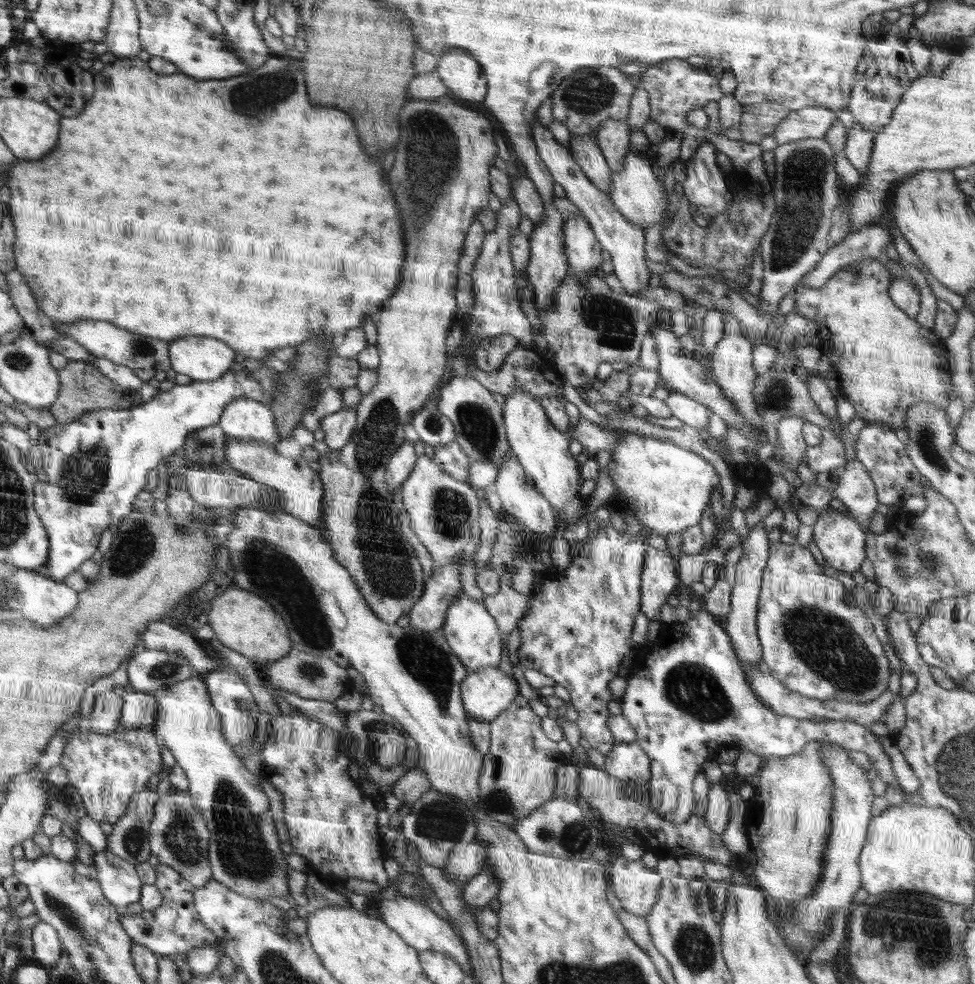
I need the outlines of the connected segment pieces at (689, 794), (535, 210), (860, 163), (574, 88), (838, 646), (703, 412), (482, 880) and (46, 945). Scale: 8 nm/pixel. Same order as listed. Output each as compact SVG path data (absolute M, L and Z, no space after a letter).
M696 611L690 620L686 620L688 630L676 638L668 648L666 642L649 650L642 666L627 678L627 687L618 699L622 716L635 730L636 742L648 755L651 763L649 793L651 807L666 820L676 824L686 822L695 805L693 780L703 773L702 764L715 760L722 748L735 748L753 752L763 758L771 756L790 756L798 754L805 744L812 741L830 741L853 751L862 751L874 759L877 776L885 784L891 785L897 778L890 764L888 755L878 738L864 725L850 721L812 722L810 719L795 719L784 716L768 708L757 694L749 687L745 673L740 668L737 654L731 644L730 636L714 621L708 611Z
M524 173L511 182L511 194L521 212L534 224L543 219L545 208L542 197L537 193L534 183Z
M856 124L852 125L847 133L848 140L846 140L845 155L858 172L864 172L870 162L875 134L872 134L871 130Z
M582 68L560 81L551 94L553 120L564 124L572 137L588 135L596 139L596 132L605 120L627 120L637 86L637 80L616 68Z
M771 543L769 560L757 602L757 634L763 650L762 660L784 686L808 698L872 702L887 688L891 669L870 618L858 606L846 603L847 590L841 581L820 570L810 550L799 543Z
M670 391L664 401L668 405L671 415L681 420L684 425L695 429L708 427L709 411L703 404L676 391Z
M482 871L473 876L463 888L462 898L469 908L478 908L478 912L487 906L498 894L499 882L493 872Z
M40 921L31 928L31 939L37 963L48 967L58 963L58 960L61 959L63 946L57 929L52 928L48 923Z

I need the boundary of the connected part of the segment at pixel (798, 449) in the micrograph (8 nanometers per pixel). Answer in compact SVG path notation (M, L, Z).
M787 416L777 424L778 445L782 447L781 459L788 469L797 470L808 447L803 439L805 421L797 416Z

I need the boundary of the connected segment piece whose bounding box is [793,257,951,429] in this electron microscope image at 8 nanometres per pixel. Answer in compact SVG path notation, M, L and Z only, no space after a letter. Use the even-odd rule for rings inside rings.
M864 257L857 261L851 262L844 267L840 267L826 282L824 285L816 288L810 288L800 280L794 288L795 307L794 311L814 322L817 329L817 336L820 338L820 347L824 354L831 360L831 366L839 372L841 380L841 388L846 396L846 399L850 401L854 406L857 414L862 416L868 422L876 422L878 424L884 424L892 429L903 428L905 423L905 416L909 408L916 403L926 403L935 406L937 409L944 409L948 406L948 393L950 390L951 376L946 368L946 348L945 341L930 329L924 328L914 318L910 318L901 308L898 308L890 298L889 288L892 284L892 277L890 271L883 265L883 263L872 257ZM855 266L859 266L859 273L855 275Z

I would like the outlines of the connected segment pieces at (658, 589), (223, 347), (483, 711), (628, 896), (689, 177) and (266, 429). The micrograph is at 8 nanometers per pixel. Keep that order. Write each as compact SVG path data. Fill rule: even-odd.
M646 545L646 557L641 574L641 612L648 619L658 619L661 606L679 582L677 563L671 554Z
M187 336L169 343L171 368L194 381L216 380L230 371L236 353L225 342Z
M499 666L479 668L474 672L467 673L465 679L461 682L461 699L468 717L474 717L490 724L495 716L498 716L513 703L516 695L519 694L519 689L516 679L509 673L510 671L502 670Z
M621 855L609 866L609 882L613 893L621 902L621 908L641 917L645 917L658 900L662 879L656 869L647 868L641 859L628 860Z
M702 143L686 161L687 174L683 182L685 197L690 204L697 204L696 208L708 218L724 214L733 201L726 176L716 162L717 152L712 143Z
M232 400L223 408L217 425L232 439L254 439L268 446L276 446L282 440L276 432L272 411L257 400Z

